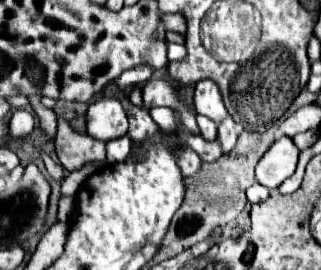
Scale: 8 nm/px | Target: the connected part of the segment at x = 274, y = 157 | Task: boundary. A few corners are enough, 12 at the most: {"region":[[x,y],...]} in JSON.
{"region":[[280,137],[256,165],[256,179],[276,189],[298,163],[298,147]]}

